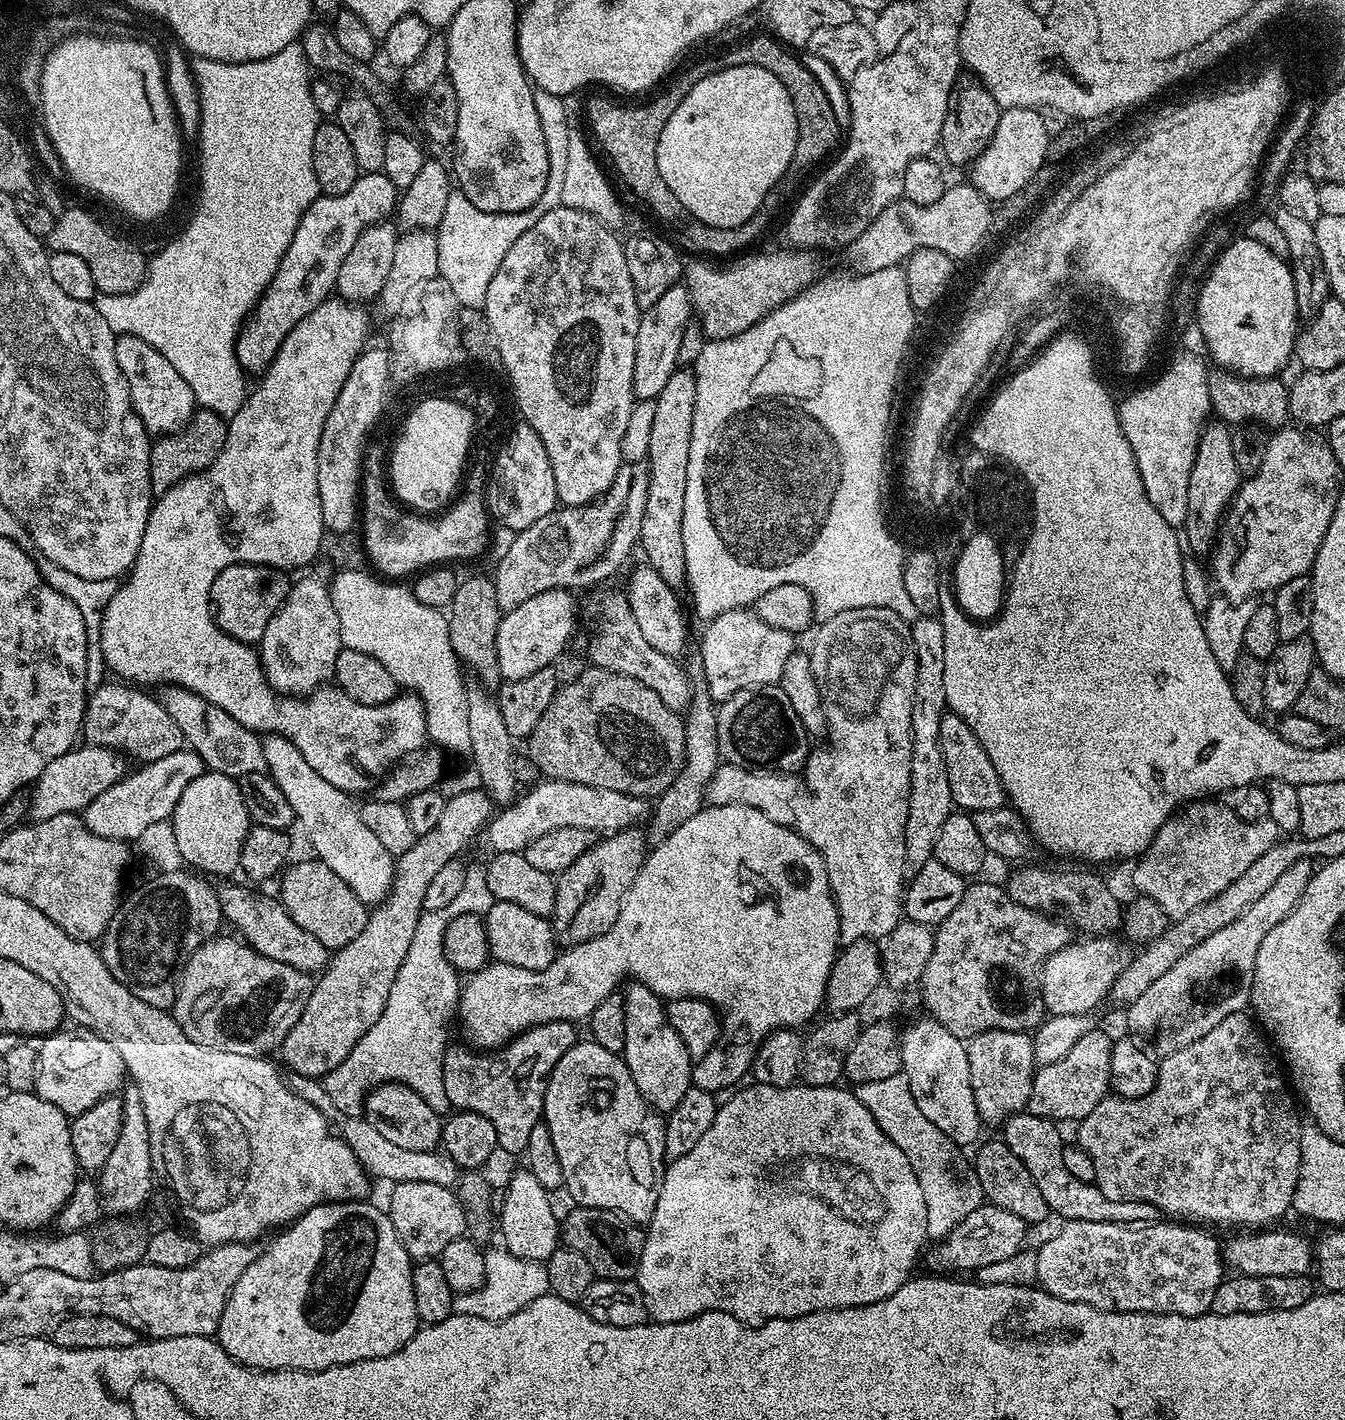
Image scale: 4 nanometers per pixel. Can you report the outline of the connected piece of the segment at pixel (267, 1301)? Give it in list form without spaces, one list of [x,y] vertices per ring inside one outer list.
[[[325,1202],[315,1204],[309,1212],[303,1212],[298,1219],[293,1220],[279,1233],[280,1237],[261,1251],[246,1270],[242,1270],[242,1278],[234,1282],[234,1290],[230,1290],[230,1298],[222,1310],[220,1325],[215,1339],[238,1363],[247,1368],[262,1372],[278,1372],[281,1370],[295,1370],[298,1372],[321,1372],[324,1368],[333,1368],[339,1364],[353,1364],[363,1360],[373,1360],[394,1354],[414,1338],[414,1334],[421,1327],[418,1318],[418,1306],[414,1306],[414,1286],[412,1285],[412,1269],[414,1261],[408,1255],[406,1246],[398,1238],[398,1230],[394,1230],[392,1219],[388,1217],[383,1207],[375,1208],[369,1202]]]

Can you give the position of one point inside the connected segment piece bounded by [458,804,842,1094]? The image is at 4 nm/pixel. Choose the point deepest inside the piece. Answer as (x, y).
(734, 909)

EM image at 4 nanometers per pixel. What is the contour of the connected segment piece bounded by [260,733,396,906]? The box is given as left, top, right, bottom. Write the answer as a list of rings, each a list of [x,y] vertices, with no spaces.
[[[263,733],[260,745],[265,769],[282,790],[282,794],[289,799],[297,823],[308,834],[315,857],[329,866],[338,878],[342,878],[342,882],[346,882],[346,886],[350,886],[350,890],[358,894],[363,904],[380,904],[392,890],[392,879],[396,877],[396,860],[382,846],[381,839],[362,822],[358,804],[352,801],[355,799],[311,769],[310,762],[307,762],[302,752],[284,736]]]

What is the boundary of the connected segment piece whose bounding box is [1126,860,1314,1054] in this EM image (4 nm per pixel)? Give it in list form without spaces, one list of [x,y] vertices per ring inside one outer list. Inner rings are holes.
[[[1299,860],[1290,866],[1290,870],[1282,870],[1282,875],[1274,881],[1274,886],[1266,890],[1257,902],[1242,914],[1230,926],[1222,926],[1216,934],[1210,934],[1204,942],[1194,946],[1162,978],[1156,979],[1150,987],[1138,997],[1138,1002],[1127,1005],[1126,1012],[1132,1019],[1132,1024],[1146,1035],[1156,1035],[1156,1044],[1161,1048],[1161,1053],[1177,1052],[1190,1042],[1202,1038],[1202,1034],[1210,1034],[1222,1018],[1235,1012],[1243,1012],[1249,1007],[1252,998],[1252,979],[1254,978],[1254,958],[1257,956],[1258,947],[1262,939],[1270,930],[1294,910],[1294,906],[1302,898],[1306,886],[1310,882],[1314,864],[1312,860]],[[1227,972],[1240,972],[1240,985],[1229,996],[1221,1000],[1200,1000],[1199,992],[1204,984],[1224,976]]]

